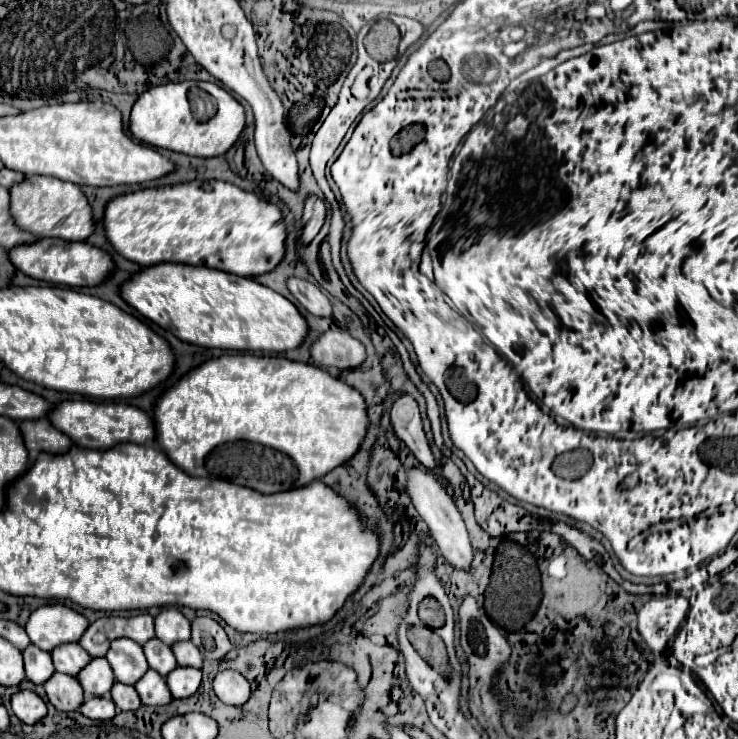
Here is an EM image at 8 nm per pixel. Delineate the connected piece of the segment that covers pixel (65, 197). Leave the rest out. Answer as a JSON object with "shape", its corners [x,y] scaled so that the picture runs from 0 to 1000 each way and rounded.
{"shape":[[[45,237],[37,240],[31,248],[20,250],[12,258],[12,264],[15,264],[15,291],[20,302],[45,318],[77,321],[88,326],[115,326],[129,313],[123,280],[110,256],[99,248],[75,240]]]}

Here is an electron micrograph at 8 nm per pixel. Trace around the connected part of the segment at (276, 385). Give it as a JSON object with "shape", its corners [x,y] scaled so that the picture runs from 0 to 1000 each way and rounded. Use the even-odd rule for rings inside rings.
{"shape":[[[302,480],[270,494],[221,532],[207,567],[213,597],[251,640],[313,651],[351,667],[394,664],[435,648],[489,608],[500,578],[497,545],[481,524],[427,494],[346,480]]]}

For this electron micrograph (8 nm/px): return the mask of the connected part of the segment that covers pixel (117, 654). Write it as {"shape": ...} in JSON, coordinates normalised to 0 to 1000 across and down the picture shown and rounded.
{"shape":[[[178,865],[153,867],[145,894],[156,911],[156,919],[169,927],[183,927],[183,922],[188,922],[188,916],[194,916],[194,911],[202,905],[191,873]]]}

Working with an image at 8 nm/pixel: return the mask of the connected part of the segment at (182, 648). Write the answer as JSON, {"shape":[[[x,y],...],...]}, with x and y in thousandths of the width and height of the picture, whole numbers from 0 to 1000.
{"shape":[[[259,867],[234,873],[234,884],[237,884],[240,897],[245,903],[264,903],[264,905],[272,905],[275,903],[275,889],[272,889],[270,878]]]}

